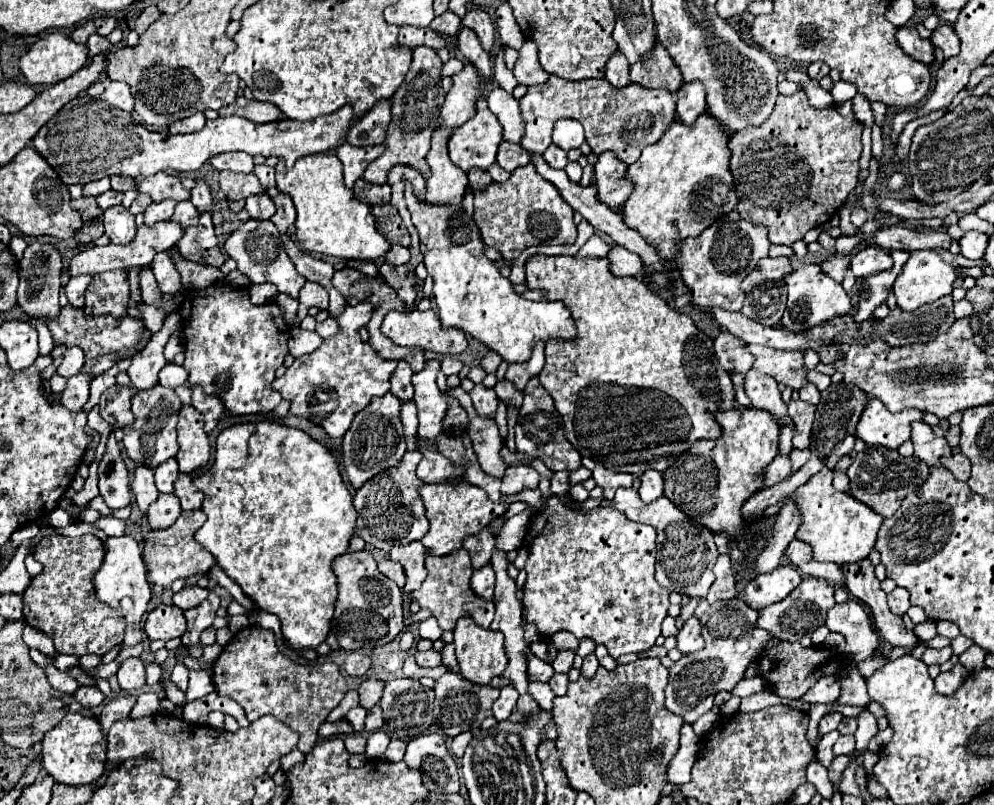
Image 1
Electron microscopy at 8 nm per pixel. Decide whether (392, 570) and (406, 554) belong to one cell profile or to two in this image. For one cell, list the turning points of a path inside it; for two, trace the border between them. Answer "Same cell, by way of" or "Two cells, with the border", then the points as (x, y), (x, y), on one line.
Two cells, with the border (389, 558), (392, 561), (402, 564), (402, 567), (404, 568), (406, 574), (406, 582), (403, 590)

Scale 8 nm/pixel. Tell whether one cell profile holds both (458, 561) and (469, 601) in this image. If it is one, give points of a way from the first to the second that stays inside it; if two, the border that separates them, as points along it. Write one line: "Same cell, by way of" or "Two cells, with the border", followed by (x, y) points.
Same cell, by way of (462, 581)

